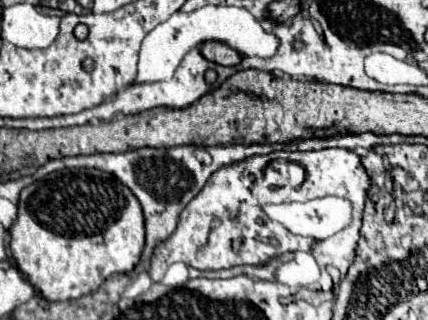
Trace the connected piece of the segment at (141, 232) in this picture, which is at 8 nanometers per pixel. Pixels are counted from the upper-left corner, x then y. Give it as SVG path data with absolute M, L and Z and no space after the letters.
M63 169L63 171L47 175L41 181L35 181L33 185L29 185L29 187L25 187L21 191L21 197L19 197L19 217L13 223L13 227L9 229L9 233L11 233L11 241L9 241L11 257L13 257L15 265L17 265L17 269L33 283L33 287L45 299L49 299L49 301L69 301L69 299L79 299L83 295L89 295L89 293L97 291L99 285L105 279L113 277L113 275L129 273L129 271L135 269L135 265L139 263L141 253L145 249L145 215L143 215L141 203L137 201L137 197L133 197L131 189L125 187L125 185L121 185L121 181L117 181L113 175L109 175L105 171L99 171L99 169Z

